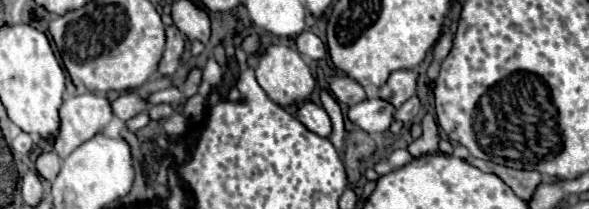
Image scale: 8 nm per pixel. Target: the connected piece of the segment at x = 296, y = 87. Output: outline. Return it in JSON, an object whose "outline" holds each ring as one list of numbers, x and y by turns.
{"outline":[[284,45,266,47,266,51,260,55,260,61,258,61,258,67,256,67,256,79,258,79,260,87,266,91,266,95,280,107,288,107,288,105,308,101,310,93,316,85,310,69,302,61,300,53,290,49,290,47,284,47]]}

